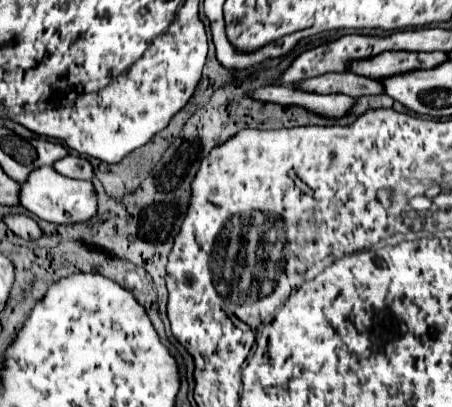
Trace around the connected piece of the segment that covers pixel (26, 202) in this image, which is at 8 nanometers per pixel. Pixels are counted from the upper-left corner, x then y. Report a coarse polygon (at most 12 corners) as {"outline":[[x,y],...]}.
{"outline":[[35,168],[19,204],[41,220],[75,224],[97,212],[93,184]]}

